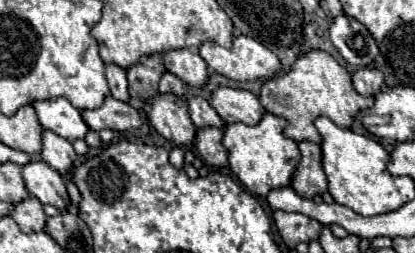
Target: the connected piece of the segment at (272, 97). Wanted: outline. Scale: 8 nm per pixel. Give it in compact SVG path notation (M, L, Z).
M321 50L303 54L295 62L291 72L267 80L261 90L259 102L263 104L265 112L287 120L287 128L285 128L287 138L291 138L295 142L307 140L307 142L315 142L315 144L321 142L321 136L315 128L315 120L319 116L327 116L337 126L349 130L353 124L353 118L361 110L373 106L373 98L363 98L361 94L355 92L355 88L351 84L351 74L343 66L339 66L333 56L329 56L327 52L321 52Z

